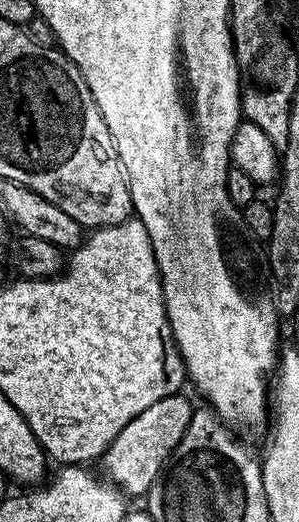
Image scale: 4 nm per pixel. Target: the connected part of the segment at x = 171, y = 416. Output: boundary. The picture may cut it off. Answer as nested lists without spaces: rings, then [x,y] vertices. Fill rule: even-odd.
[[[179,392],[164,400],[156,400],[156,404],[152,404],[152,408],[144,408],[144,412],[136,416],[136,420],[124,424],[120,436],[112,440],[100,459],[100,465],[106,469],[105,477],[119,490],[130,496],[142,496],[154,483],[156,476],[162,471],[162,465],[168,460],[176,444],[180,444],[188,428],[192,405],[184,395],[185,393]]]

